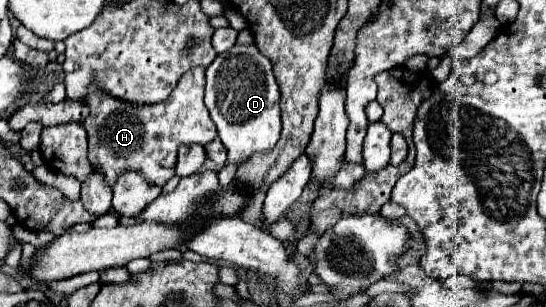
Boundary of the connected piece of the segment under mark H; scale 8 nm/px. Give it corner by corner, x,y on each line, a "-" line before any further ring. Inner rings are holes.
201,66
183,74
169,98
159,104
133,104
101,92
95,84
89,86
87,96
83,98
89,114
81,124
89,138
89,162
97,172
103,172
103,180
109,188
113,188
119,176
129,170
139,172
155,186
165,186
165,182
175,176
177,146
189,142
205,146
217,138
215,124
203,104
203,86
205,68

